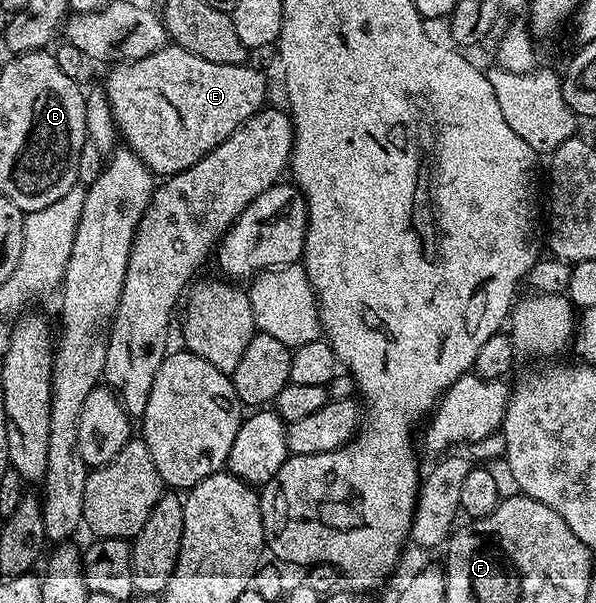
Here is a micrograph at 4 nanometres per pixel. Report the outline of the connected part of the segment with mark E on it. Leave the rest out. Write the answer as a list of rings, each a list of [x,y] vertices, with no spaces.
[[[171,42],[161,50],[140,60],[130,60],[128,64],[117,64],[110,69],[105,83],[107,106],[111,119],[121,137],[122,143],[145,162],[145,166],[156,177],[166,178],[184,172],[193,166],[206,152],[225,142],[245,118],[257,114],[268,103],[267,80],[247,64],[225,66],[221,62],[209,62],[189,54]]]

